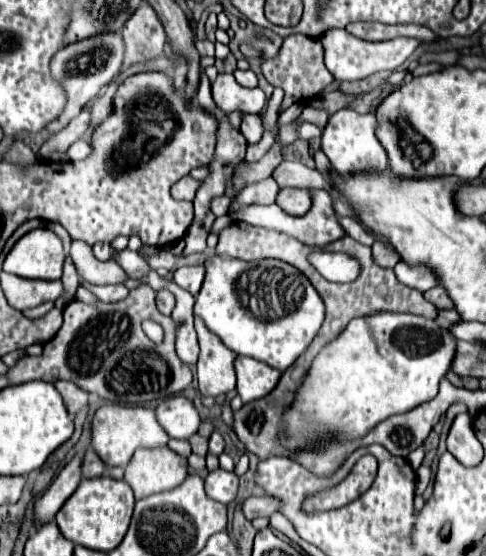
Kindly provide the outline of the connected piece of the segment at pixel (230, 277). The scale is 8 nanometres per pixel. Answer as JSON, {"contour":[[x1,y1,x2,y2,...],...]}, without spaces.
{"contour":[[215,254,207,256,205,260,205,282,201,286,201,292,195,298,195,316,199,316,205,326,217,334,227,348,241,356,249,356,255,360,261,360,281,372,285,372,311,344,317,330,323,324,325,308,323,300,319,298,313,284,303,276,301,270,295,270,295,266,275,260,275,258,263,258,263,260,239,260,239,258,219,258]]}

